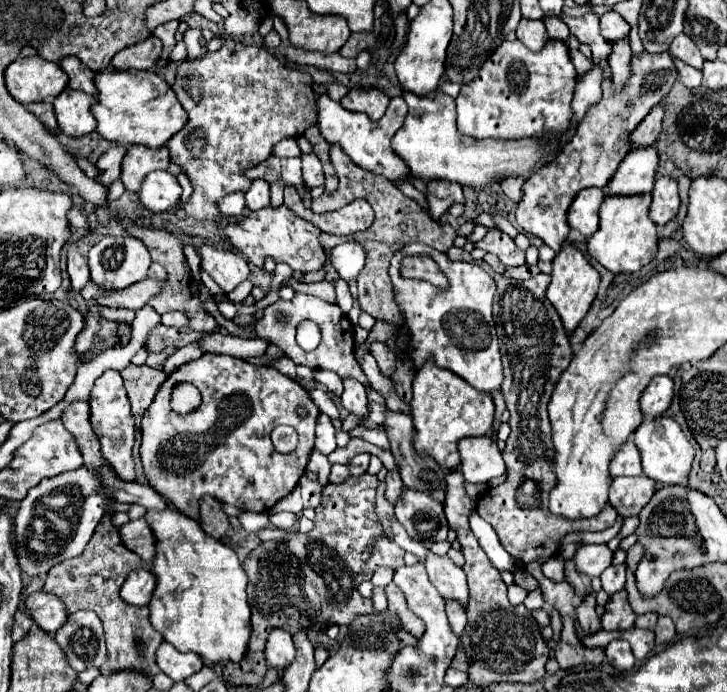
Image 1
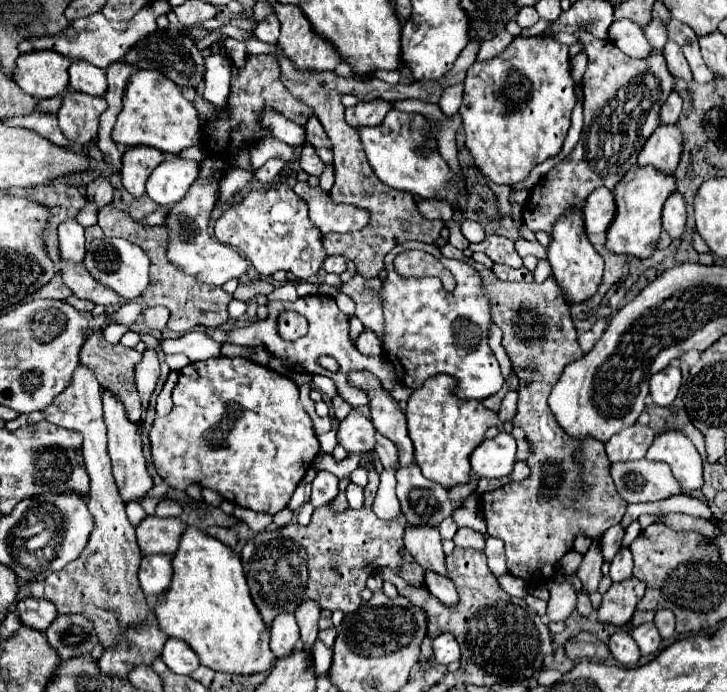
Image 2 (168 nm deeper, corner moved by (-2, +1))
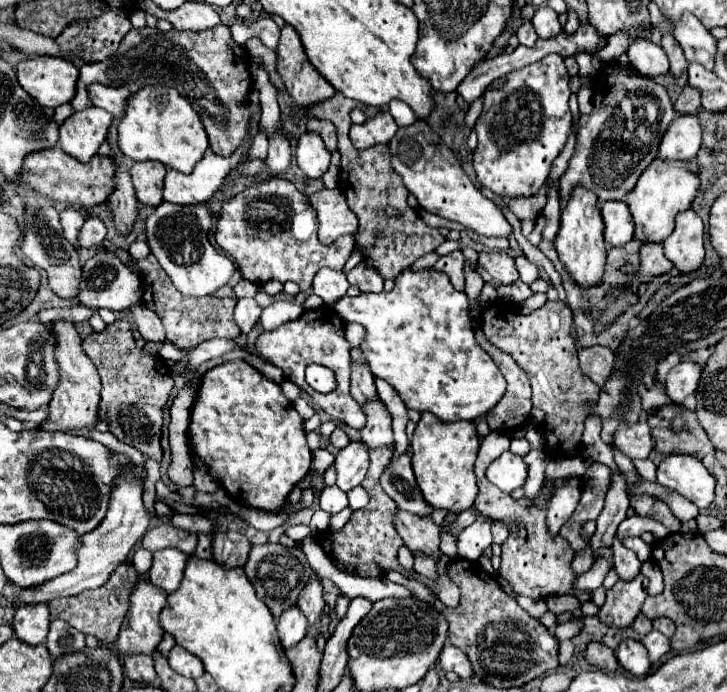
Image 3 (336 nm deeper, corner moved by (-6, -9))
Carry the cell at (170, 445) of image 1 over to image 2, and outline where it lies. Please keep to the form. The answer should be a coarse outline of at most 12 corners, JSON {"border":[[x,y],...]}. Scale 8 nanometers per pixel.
{"border":[[182,368],[150,430],[172,488],[272,516],[320,452],[292,378]]}

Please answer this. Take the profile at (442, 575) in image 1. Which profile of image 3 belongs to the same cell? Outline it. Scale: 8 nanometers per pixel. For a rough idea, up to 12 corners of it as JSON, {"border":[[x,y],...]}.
{"border":[[398,510],[400,538],[440,560],[440,526]]}

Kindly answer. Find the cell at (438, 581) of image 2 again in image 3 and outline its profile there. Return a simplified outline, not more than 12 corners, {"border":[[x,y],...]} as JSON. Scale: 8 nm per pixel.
{"border":[[414,554],[414,570],[436,582],[436,562],[424,554]]}

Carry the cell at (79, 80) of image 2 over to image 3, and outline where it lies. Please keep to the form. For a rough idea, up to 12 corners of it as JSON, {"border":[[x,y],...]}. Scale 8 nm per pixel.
{"border":[[90,84],[132,160],[190,172],[210,146],[170,86]]}

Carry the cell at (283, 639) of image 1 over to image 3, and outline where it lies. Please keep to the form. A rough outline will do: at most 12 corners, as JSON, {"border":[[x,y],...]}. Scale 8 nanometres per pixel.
{"border":[[298,606],[278,618],[284,650],[296,646],[308,632],[306,616]]}

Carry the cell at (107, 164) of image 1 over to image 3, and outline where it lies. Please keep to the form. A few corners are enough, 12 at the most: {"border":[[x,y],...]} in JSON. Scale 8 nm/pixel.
{"border":[[98,216],[86,218],[78,242],[82,248],[100,244],[106,236]]}

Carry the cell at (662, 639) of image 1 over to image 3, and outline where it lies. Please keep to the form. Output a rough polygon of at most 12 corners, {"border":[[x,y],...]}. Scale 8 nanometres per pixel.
{"border":[[656,618],[654,628],[672,638],[676,626],[670,618]]}

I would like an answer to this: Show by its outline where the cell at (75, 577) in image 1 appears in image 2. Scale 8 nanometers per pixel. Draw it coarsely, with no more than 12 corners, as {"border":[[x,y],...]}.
{"border":[[84,364],[42,412],[78,430],[90,540],[44,580],[58,614],[110,648],[150,614],[142,552],[110,470],[102,388]]}

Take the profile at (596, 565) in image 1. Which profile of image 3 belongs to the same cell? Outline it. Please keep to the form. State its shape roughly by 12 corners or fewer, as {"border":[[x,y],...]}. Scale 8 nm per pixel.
{"border":[[634,516],[622,520],[616,536],[622,542],[652,532],[656,540],[666,538],[660,522]]}

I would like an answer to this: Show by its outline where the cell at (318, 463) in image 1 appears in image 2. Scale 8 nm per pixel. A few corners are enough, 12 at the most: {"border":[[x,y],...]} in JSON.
{"border":[[318,472],[312,480],[314,508],[338,496],[338,478]]}

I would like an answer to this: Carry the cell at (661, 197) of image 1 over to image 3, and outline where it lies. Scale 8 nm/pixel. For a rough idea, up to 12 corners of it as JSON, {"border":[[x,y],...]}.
{"border":[[694,210],[676,216],[662,242],[666,258],[692,272],[704,260],[704,224]]}

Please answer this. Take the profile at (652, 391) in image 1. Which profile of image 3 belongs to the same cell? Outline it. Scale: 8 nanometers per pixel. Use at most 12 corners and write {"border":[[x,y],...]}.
{"border":[[682,360],[666,376],[666,394],[682,404],[700,380],[700,366]]}

